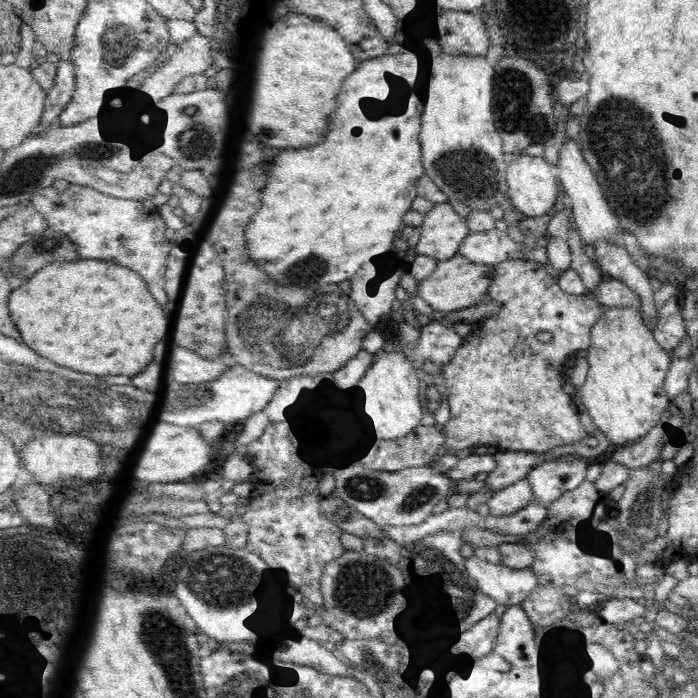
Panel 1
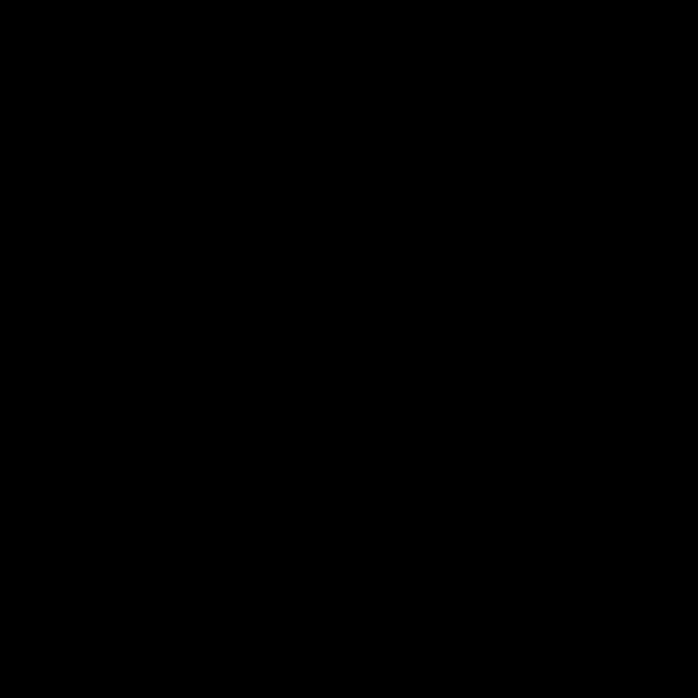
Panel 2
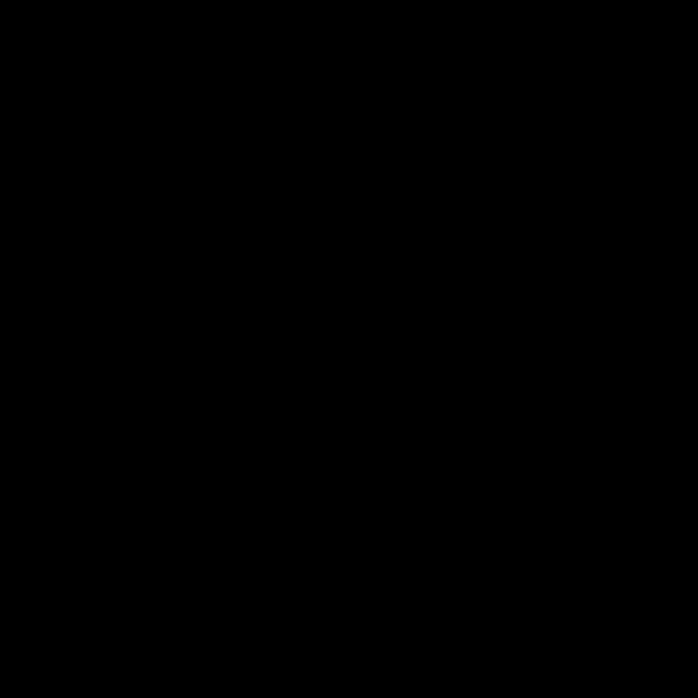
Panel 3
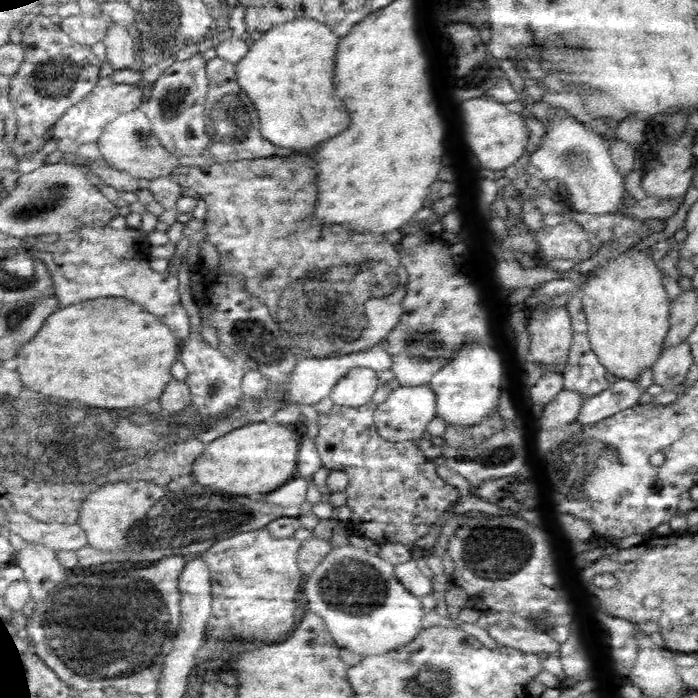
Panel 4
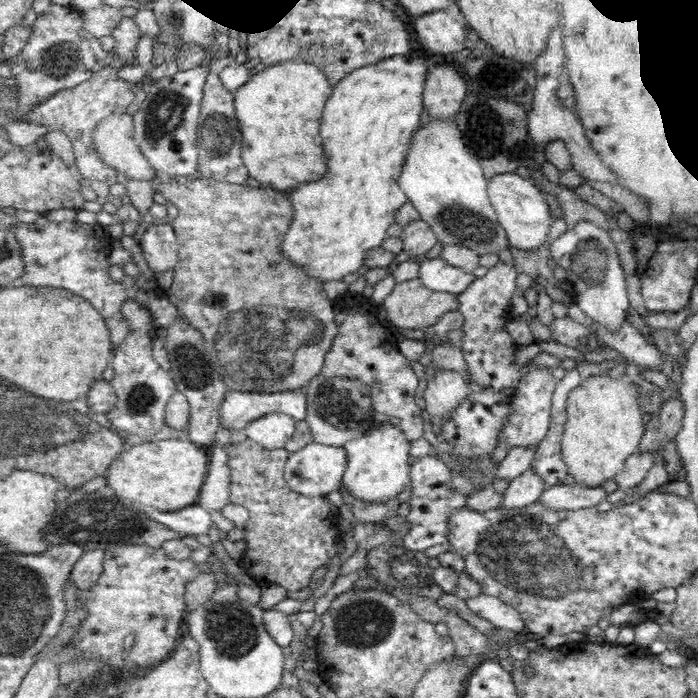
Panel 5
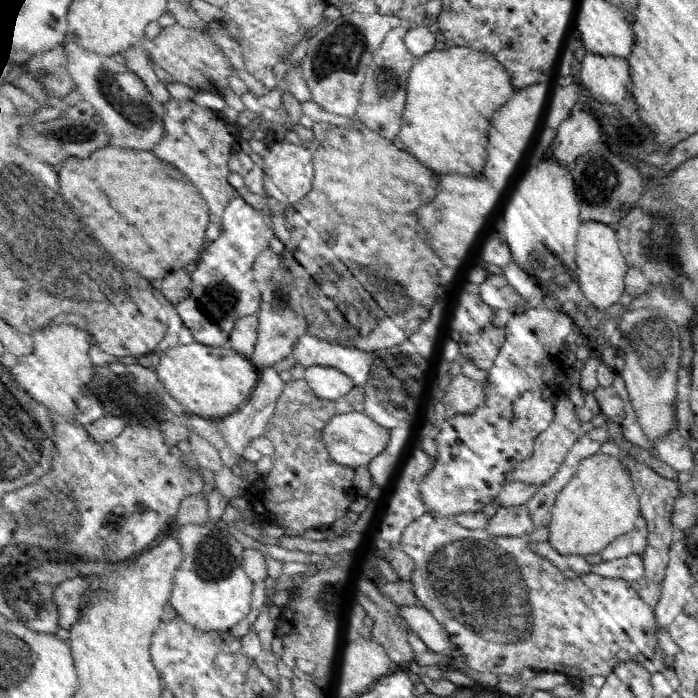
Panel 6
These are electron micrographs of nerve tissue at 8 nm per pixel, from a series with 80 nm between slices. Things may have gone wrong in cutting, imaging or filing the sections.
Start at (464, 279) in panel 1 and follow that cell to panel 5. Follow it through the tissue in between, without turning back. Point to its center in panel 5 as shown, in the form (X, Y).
(413, 305)

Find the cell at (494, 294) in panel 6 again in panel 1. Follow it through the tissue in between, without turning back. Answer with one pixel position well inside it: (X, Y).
(491, 249)

